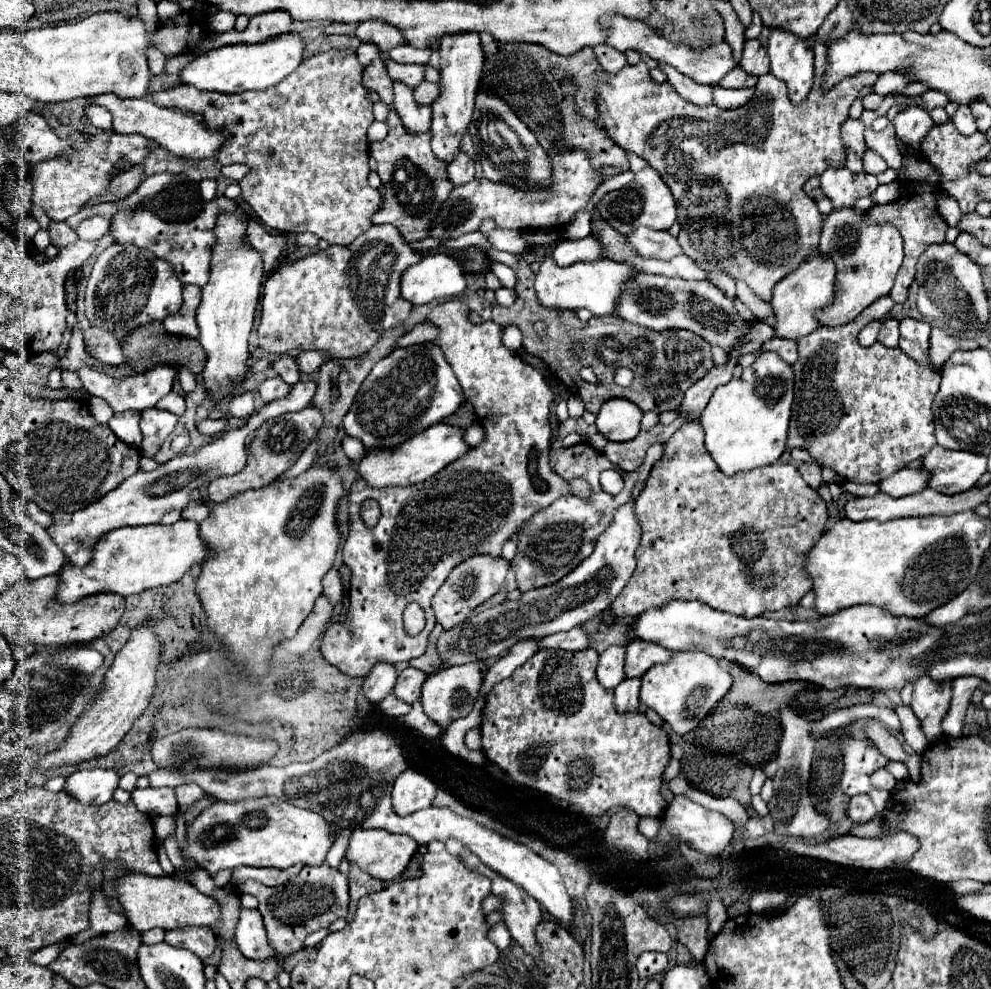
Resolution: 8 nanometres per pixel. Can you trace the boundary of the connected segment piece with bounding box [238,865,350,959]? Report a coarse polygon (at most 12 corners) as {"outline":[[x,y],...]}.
{"outline":[[304,867],[282,887],[244,883],[286,959],[348,913],[348,879]]}

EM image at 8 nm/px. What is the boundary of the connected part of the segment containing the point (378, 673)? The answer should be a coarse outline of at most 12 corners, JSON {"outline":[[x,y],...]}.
{"outline":[[376,663],[362,685],[372,703],[380,703],[396,685],[398,669]]}

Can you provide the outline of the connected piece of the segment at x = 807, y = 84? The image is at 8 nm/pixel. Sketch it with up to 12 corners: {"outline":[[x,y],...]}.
{"outline":[[774,27],[770,73],[792,103],[812,87],[814,51],[806,39]]}

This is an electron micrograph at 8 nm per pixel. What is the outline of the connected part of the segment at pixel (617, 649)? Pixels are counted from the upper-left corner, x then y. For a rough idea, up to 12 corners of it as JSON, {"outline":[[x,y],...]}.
{"outline":[[612,645],[600,653],[596,675],[614,689],[626,677],[626,647]]}

